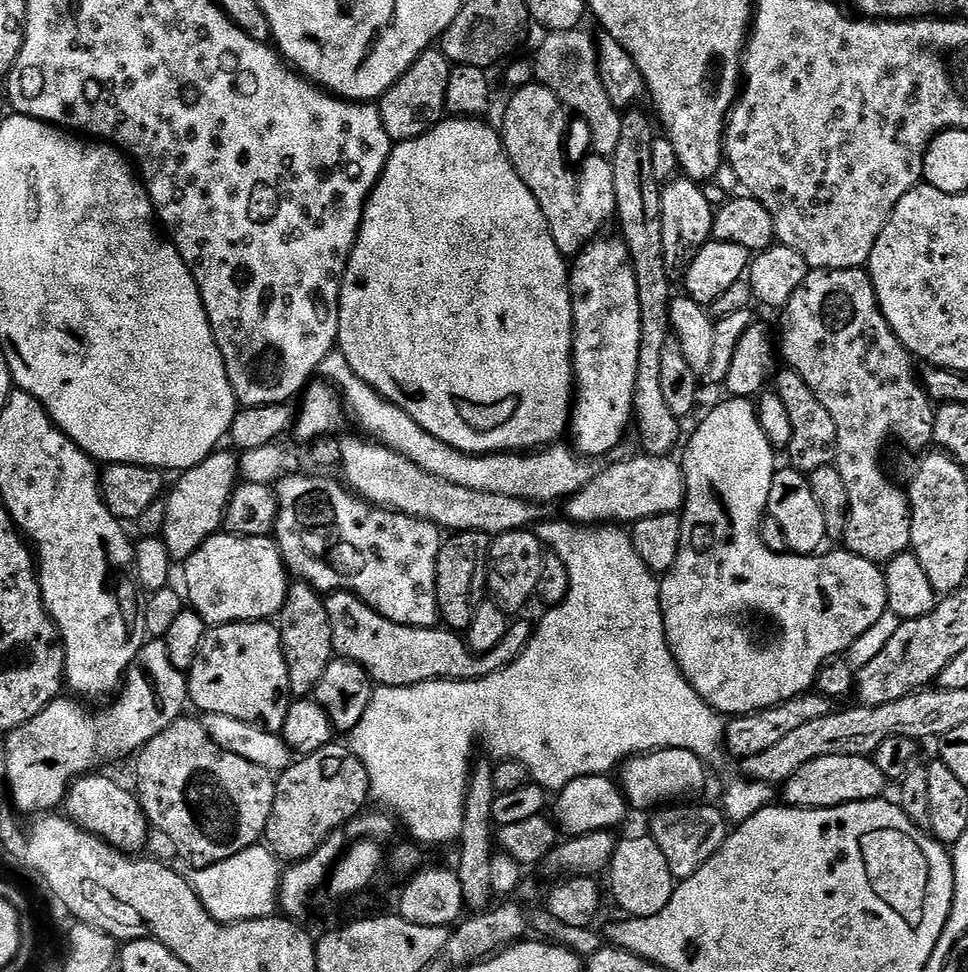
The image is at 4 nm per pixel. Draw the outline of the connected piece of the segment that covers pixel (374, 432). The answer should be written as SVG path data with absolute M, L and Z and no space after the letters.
M338 350L326 354L326 358L320 363L319 375L340 393L343 407L356 419L361 433L402 454L402 458L414 462L414 466L426 470L426 474L454 482L454 486L504 494L510 498L530 500L537 506L545 506L544 504L552 504L555 500L567 501L569 496L592 481L594 468L588 465L591 463L577 455L564 442L547 445L543 450L536 450L531 454L490 452L487 456L471 456L462 450L454 450L454 446L446 446L446 442L438 442L438 438L434 438L434 434L426 434L426 430L422 430L422 426L418 426L418 422L414 422L414 418L410 418L406 410L394 406L366 382L362 382L362 378L358 378L358 374L350 370L350 362L346 362L346 358Z

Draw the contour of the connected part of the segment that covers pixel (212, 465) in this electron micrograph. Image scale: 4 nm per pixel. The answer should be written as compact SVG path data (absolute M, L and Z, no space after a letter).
M217 450L198 466L186 469L175 477L176 485L166 496L166 522L162 539L173 562L183 562L210 537L221 531L232 492L238 483L238 460L231 451Z

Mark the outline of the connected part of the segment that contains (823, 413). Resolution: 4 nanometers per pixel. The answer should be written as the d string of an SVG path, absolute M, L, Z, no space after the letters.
M787 366L781 367L775 373L774 391L778 394L778 398L782 398L782 406L786 406L786 415L790 418L787 463L805 474L811 474L822 466L832 464L836 459L836 431L834 418L830 418L830 410L826 410L826 406L822 406L822 402L814 398L814 390L810 390L810 386L802 382L799 374Z

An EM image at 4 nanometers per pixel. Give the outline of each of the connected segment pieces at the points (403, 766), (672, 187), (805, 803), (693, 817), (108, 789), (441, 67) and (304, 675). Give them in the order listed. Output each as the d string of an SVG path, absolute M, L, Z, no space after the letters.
M563 519L552 520L549 524L544 524L545 522L540 522L535 525L534 531L536 537L540 539L541 544L547 546L551 551L557 553L560 556L562 562L565 563L565 566L568 568L569 572L569 592L565 596L565 600L556 607L549 607L544 613L545 616L541 618L540 625L537 623L535 625L532 637L530 642L522 650L522 654L514 662L510 662L510 666L506 666L502 670L498 670L494 674L490 674L486 678L481 680L431 680L430 682L422 682L421 684L415 684L414 686L402 686L401 688L386 688L383 686L377 687L373 691L372 697L370 698L370 706L366 706L366 714L362 714L362 722L358 722L358 726L354 726L354 730L347 737L346 743L349 748L352 749L352 753L356 755L362 762L362 766L366 766L366 774L370 778L370 796L373 801L376 800L381 809L387 810L399 823L402 825L403 831L404 828L409 832L411 839L415 841L417 845L425 846L424 844L429 844L430 847L436 848L439 844L452 844L455 845L459 841L460 835L462 834L462 814L464 813L464 799L468 793L468 777L472 775L472 765L474 763L474 755L472 756L472 751L476 748L476 743L481 740L484 743L484 748L488 752L493 752L496 755L495 759L497 761L501 760L513 760L514 762L522 762L522 766L526 766L529 777L535 783L539 784L541 788L545 790L559 790L565 788L570 782L574 782L578 778L583 776L602 776L608 773L611 773L611 768L615 769L617 765L621 762L628 760L629 757L637 757L641 754L647 754L649 752L655 752L657 749L663 748L677 748L678 750L688 750L692 751L694 755L699 756L701 760L705 762L711 762L716 755L721 755L722 749L724 747L724 725L725 721L722 719L719 712L714 711L714 709L706 703L706 701L701 698L698 693L694 691L688 684L688 679L682 675L680 672L680 667L677 666L675 658L672 657L671 650L668 649L668 639L664 636L664 619L662 618L662 606L660 605L660 580L648 569L646 564L642 562L642 558L638 558L638 554L634 550L632 545L632 537L627 531L619 532L619 527L616 526L600 526L595 530L589 530L584 526L569 526Z
M672 178L660 190L660 225L662 226L662 262L669 281L680 282L688 271L688 264L693 256L709 243L712 234L712 213L714 204L708 201L706 193L700 190L701 185L687 178Z
M831 756L806 762L783 784L783 803L789 808L833 808L885 795L886 779L875 759L866 756Z
M676 802L661 807L650 816L650 835L666 857L673 880L690 879L722 847L730 831L730 821L719 807L702 802Z
M85 774L69 787L66 797L66 816L76 827L102 838L120 852L140 854L148 844L150 825L135 791L123 788L108 776Z
M439 47L427 48L420 57L386 90L386 94L378 101L382 126L386 126L386 134L393 142L418 138L426 134L435 124L446 116L446 82L450 78L453 65L444 57Z
M303 582L289 583L286 602L278 617L280 641L284 647L284 657L290 678L293 697L308 698L313 695L326 674L326 666L334 659L332 651L332 631L330 614L324 605L325 597Z

